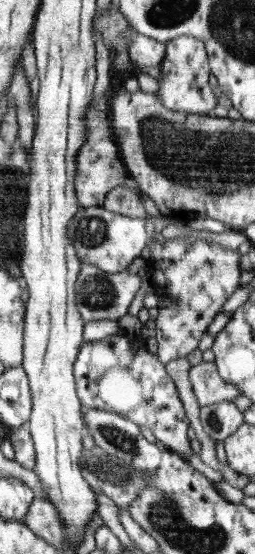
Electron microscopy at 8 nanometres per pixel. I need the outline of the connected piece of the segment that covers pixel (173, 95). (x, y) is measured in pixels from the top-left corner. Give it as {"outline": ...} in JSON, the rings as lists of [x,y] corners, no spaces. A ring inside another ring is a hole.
{"outline":[[[181,36],[166,44],[165,57],[160,65],[161,79],[157,79],[157,95],[171,110],[207,116],[217,105],[217,99],[209,87],[209,63],[205,46],[201,39],[191,36]]]}

